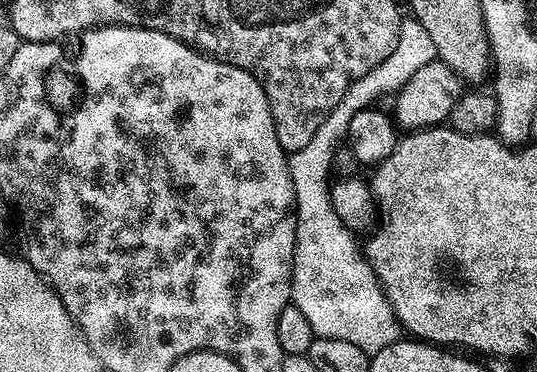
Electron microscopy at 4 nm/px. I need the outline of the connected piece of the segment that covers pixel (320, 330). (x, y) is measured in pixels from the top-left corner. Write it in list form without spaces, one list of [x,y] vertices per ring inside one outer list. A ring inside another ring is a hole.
[[[413,16],[404,17],[401,36],[397,36],[397,48],[393,48],[393,53],[347,89],[337,108],[333,108],[321,128],[317,128],[313,140],[309,140],[305,148],[290,151],[287,160],[297,216],[291,269],[293,305],[303,313],[305,320],[309,320],[309,328],[313,328],[316,338],[349,340],[349,344],[357,344],[357,348],[369,356],[400,341],[401,327],[373,268],[366,257],[361,256],[360,247],[359,250],[355,247],[356,235],[333,209],[334,152],[346,139],[349,120],[353,120],[357,112],[374,107],[378,103],[375,101],[386,94],[398,94],[402,86],[409,84],[409,80],[425,68],[425,64],[436,61],[436,58],[433,39],[425,30],[425,24]]]

